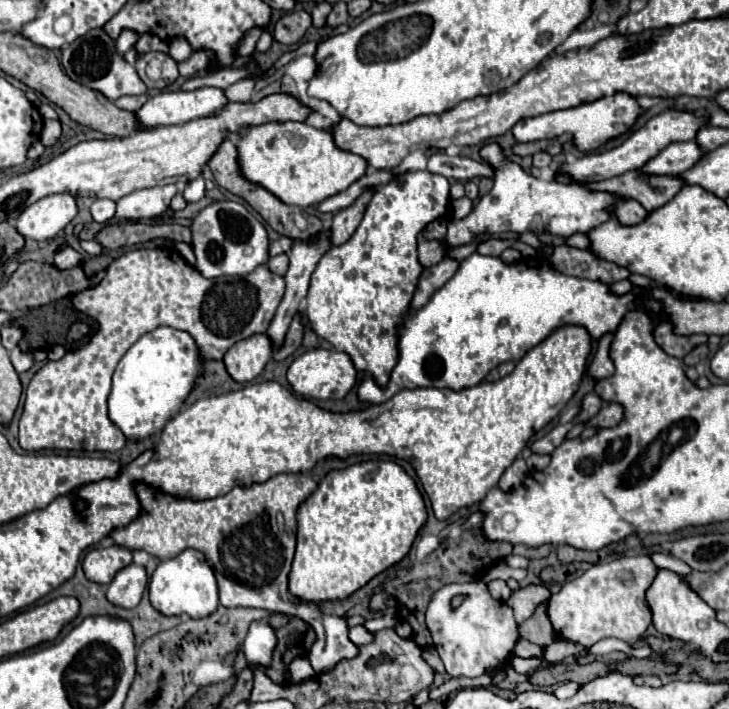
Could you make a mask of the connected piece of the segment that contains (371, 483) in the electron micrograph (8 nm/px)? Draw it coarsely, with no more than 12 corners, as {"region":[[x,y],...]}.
{"region":[[393,460],[331,470],[297,510],[289,592],[347,598],[427,520]]}

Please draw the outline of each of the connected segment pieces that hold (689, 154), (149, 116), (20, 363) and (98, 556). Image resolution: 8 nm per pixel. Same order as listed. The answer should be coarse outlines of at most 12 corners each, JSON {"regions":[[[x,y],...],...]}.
{"regions":[[[673,142],[651,158],[645,176],[677,176],[703,156],[697,142]],[[221,88],[163,92],[137,112],[145,128],[185,124],[229,104]],[[21,348],[9,352],[17,372],[29,370],[33,356]],[[123,546],[93,548],[83,558],[91,582],[109,584],[131,564]]]}

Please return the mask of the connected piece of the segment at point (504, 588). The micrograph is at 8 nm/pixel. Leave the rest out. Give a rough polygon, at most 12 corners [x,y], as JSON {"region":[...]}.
{"region":[[505,580],[487,584],[493,598],[505,602],[513,594]]}

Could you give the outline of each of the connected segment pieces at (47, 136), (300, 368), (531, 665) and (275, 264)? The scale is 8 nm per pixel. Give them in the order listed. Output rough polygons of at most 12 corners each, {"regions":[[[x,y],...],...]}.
{"regions":[[[45,120],[41,142],[53,146],[61,136],[59,120]],[[347,354],[297,356],[287,380],[313,400],[339,400],[357,380]],[[512,656],[510,666],[527,674],[542,665],[542,659]],[[279,254],[267,262],[273,274],[287,272],[289,258],[287,254]]]}

